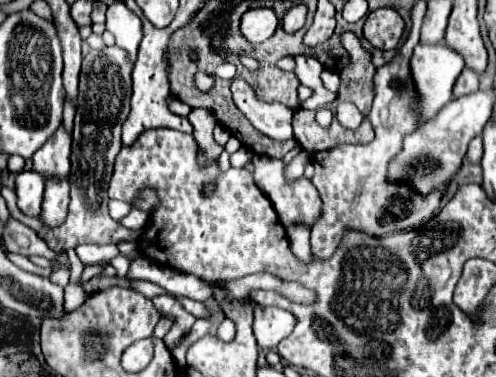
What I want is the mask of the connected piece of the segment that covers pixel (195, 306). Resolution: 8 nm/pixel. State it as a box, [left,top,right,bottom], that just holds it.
[174,297,208,317]

